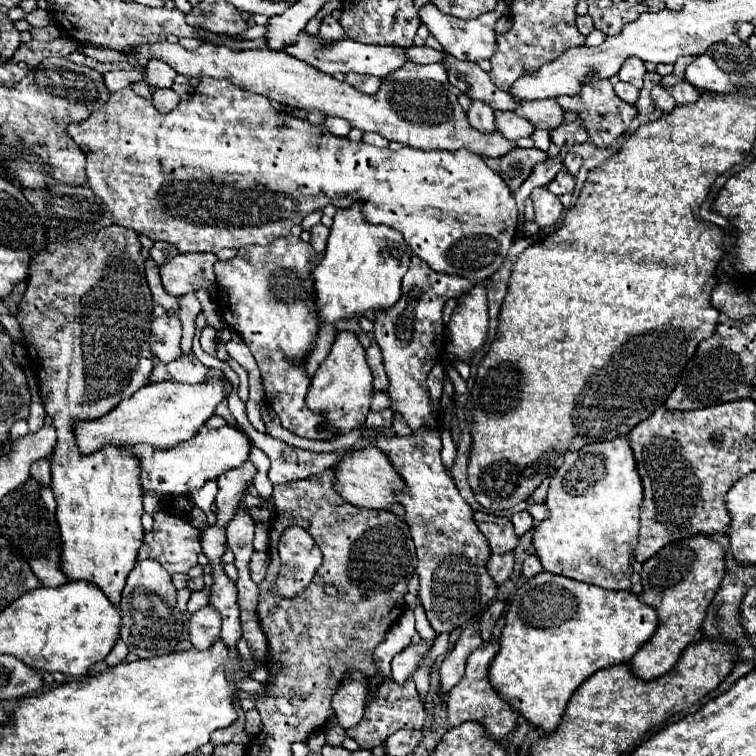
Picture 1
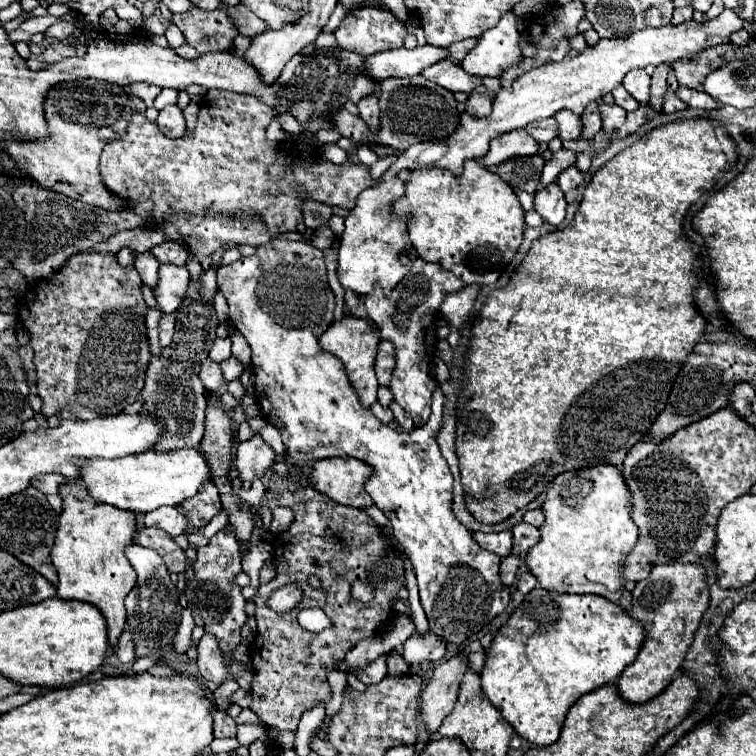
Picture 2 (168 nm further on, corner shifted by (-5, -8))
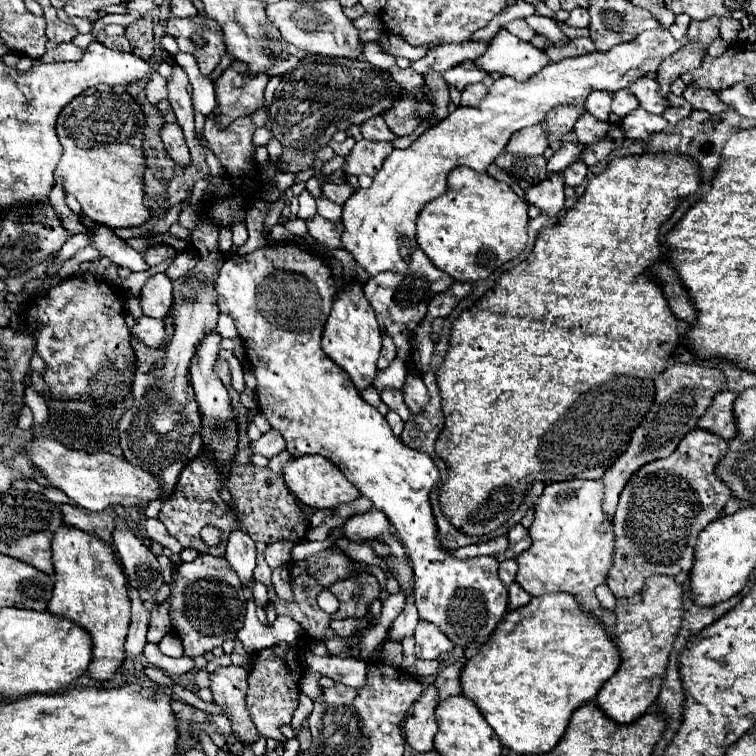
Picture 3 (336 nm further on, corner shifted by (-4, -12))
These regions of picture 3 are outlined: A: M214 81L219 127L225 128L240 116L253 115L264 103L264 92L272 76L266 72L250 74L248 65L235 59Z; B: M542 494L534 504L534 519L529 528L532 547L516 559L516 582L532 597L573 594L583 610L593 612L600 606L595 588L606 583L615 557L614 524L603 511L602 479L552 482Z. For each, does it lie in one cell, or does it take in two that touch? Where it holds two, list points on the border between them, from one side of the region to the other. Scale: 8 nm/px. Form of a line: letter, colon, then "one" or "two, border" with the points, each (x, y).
A: one
B: one

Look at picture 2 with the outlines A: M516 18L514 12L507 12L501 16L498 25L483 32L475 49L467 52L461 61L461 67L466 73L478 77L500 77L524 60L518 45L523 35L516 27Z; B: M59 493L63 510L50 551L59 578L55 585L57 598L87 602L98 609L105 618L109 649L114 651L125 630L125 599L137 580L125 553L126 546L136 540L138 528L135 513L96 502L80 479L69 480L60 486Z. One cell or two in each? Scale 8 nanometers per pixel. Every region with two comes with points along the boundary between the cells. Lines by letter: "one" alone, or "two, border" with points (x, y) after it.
A: one
B: one

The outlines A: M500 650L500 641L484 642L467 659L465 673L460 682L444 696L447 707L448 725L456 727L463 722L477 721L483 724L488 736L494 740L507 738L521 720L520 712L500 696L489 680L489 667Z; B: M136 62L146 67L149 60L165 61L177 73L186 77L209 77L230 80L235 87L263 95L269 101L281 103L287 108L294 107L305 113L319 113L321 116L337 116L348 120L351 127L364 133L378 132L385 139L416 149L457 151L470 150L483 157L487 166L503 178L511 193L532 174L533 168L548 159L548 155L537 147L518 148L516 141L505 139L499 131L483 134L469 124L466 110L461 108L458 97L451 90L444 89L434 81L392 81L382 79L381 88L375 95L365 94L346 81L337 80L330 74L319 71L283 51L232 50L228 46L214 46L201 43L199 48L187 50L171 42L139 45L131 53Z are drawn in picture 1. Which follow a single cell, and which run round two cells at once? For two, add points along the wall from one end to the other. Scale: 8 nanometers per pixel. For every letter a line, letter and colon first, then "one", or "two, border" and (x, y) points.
A: one
B: two, border (516, 147), (511, 148), (498, 157), (483, 157)

